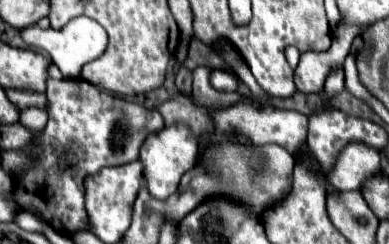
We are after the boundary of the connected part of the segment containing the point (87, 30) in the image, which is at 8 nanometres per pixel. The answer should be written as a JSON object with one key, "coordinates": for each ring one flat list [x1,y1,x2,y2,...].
{"coordinates":[[79,16,79,18,73,18,63,30,55,30,55,28,39,28,39,26,29,26,29,28,23,28,21,30,21,38,27,46,33,46,33,48,39,48,39,50,47,50,53,58,53,62,59,66,59,70,63,72,65,78,71,78,71,80,77,80,79,78,79,72,81,68,99,58,103,52,105,52,105,46,107,46,107,34,103,30,103,26,99,26,95,20,87,18,87,16]]}

